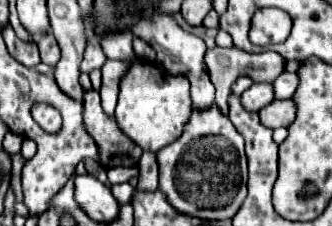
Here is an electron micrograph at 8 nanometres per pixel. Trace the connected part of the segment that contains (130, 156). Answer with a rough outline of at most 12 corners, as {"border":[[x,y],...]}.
{"border":[[97,91],[83,97],[85,131],[99,163],[135,167],[143,155],[101,111]]}

